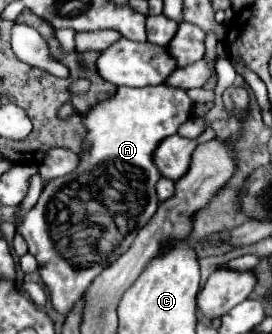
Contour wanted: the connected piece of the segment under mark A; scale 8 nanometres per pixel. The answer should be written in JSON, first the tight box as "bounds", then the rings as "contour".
{"bounds":[16,86,186,314],"contour":[[[120,86],[116,96],[96,104],[84,118],[88,136],[84,140],[84,152],[80,154],[80,168],[64,178],[50,180],[38,200],[38,204],[16,224],[16,232],[28,242],[30,254],[38,260],[38,272],[48,286],[50,300],[60,314],[68,314],[74,302],[86,292],[92,280],[122,256],[138,230],[154,216],[160,200],[156,196],[156,182],[162,178],[152,154],[158,144],[178,132],[186,122],[186,90],[172,86],[146,86],[128,88]]]}

